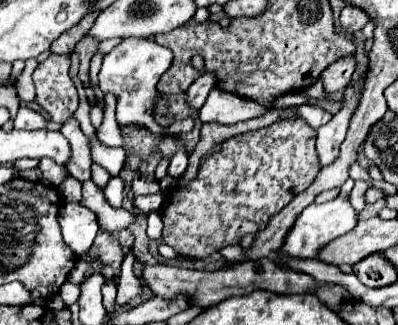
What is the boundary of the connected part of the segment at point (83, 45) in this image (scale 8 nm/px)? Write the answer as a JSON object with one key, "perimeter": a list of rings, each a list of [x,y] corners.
{"perimeter":[[[83,38],[75,46],[75,52],[79,54],[79,72],[77,72],[77,78],[83,84],[89,84],[89,60],[93,58],[95,48],[97,48],[97,42],[89,42],[89,38]]]}

